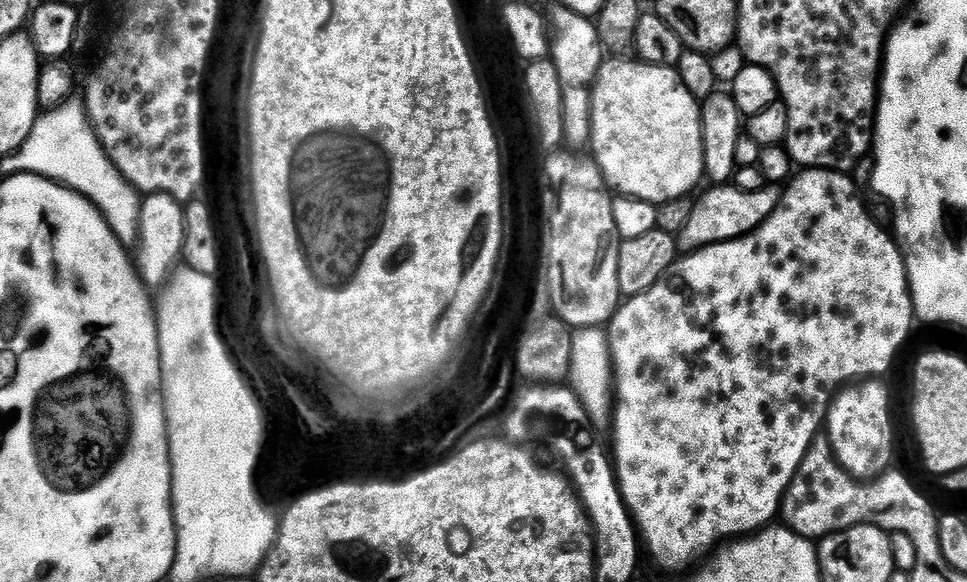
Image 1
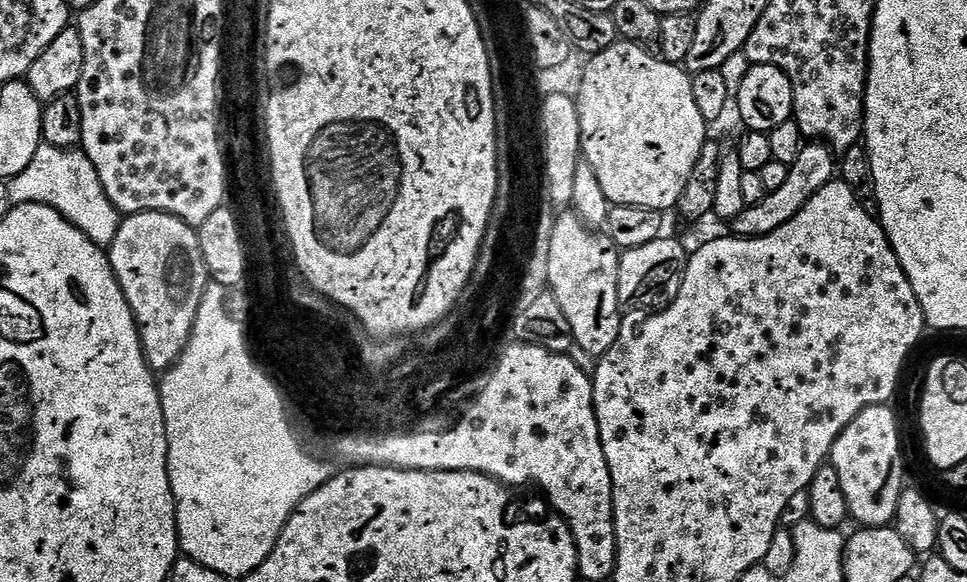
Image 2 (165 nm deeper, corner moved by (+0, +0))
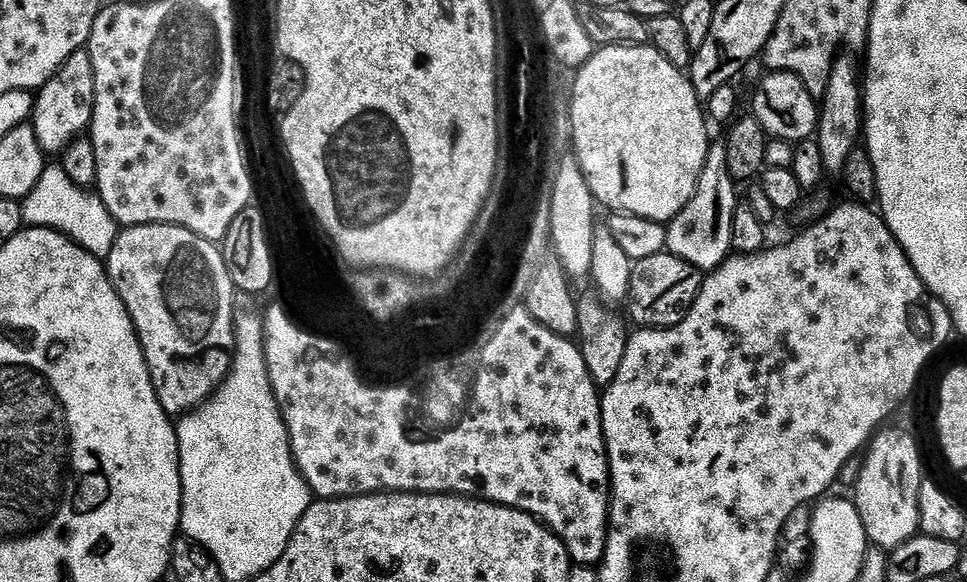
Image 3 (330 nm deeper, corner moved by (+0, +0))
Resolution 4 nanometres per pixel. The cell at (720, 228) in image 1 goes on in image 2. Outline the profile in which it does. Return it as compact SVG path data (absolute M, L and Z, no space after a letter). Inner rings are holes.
M808 142L803 145L798 154L798 158L789 167L786 184L778 190L767 193L761 204L753 204L744 209L744 212L738 214L735 220L731 221L730 228L737 237L751 238L754 236L765 236L778 226L786 226L822 186L826 186L833 180L838 172L838 160L831 148L827 144L819 142Z

